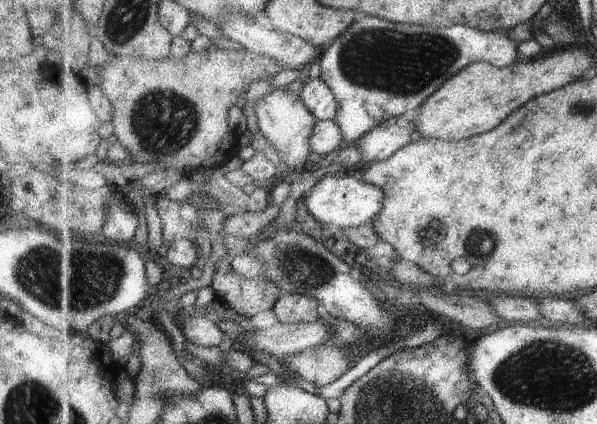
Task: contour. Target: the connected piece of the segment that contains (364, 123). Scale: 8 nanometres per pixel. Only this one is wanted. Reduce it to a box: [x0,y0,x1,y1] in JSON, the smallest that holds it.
[321,17,518,144]

